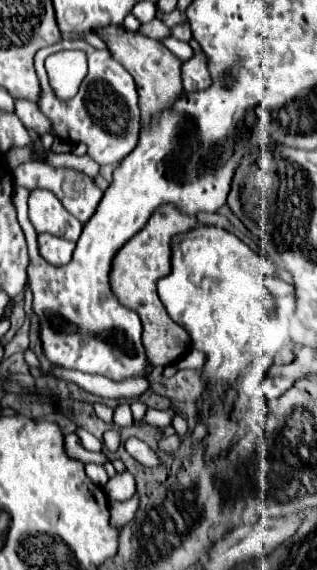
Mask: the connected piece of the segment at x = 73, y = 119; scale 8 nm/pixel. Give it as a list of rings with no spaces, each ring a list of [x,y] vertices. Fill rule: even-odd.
[[[61,40],[53,46],[47,46],[35,54],[35,68],[41,82],[41,112],[53,122],[53,132],[57,138],[79,144],[83,142],[89,148],[89,156],[97,164],[119,164],[139,142],[141,120],[139,120],[139,106],[137,106],[137,88],[133,76],[117,62],[107,50],[97,50],[85,40]],[[59,50],[83,50],[89,62],[89,74],[85,76],[85,84],[81,84],[79,92],[69,100],[57,100],[55,92],[47,84],[47,72],[43,72],[45,58]]]

